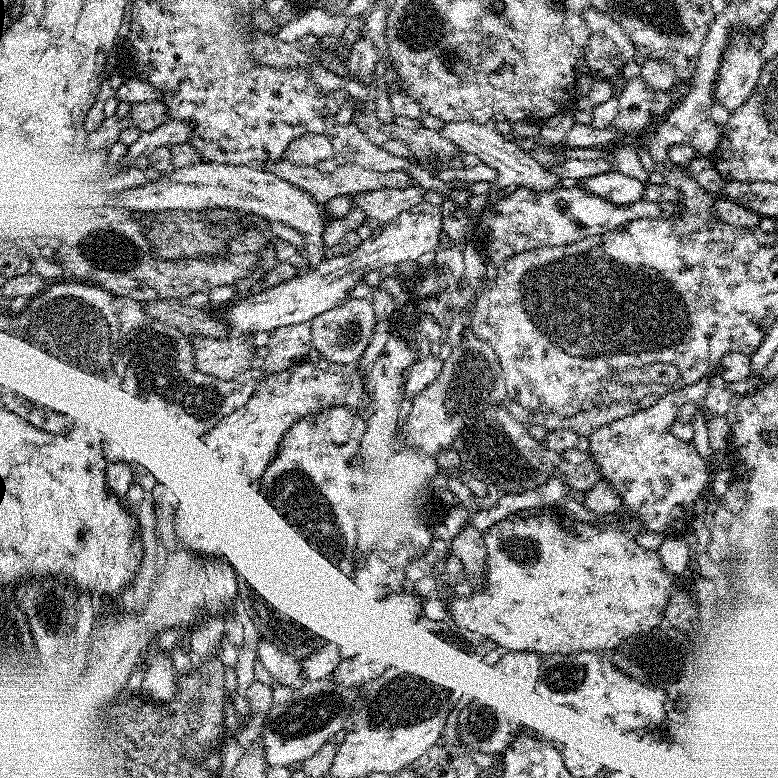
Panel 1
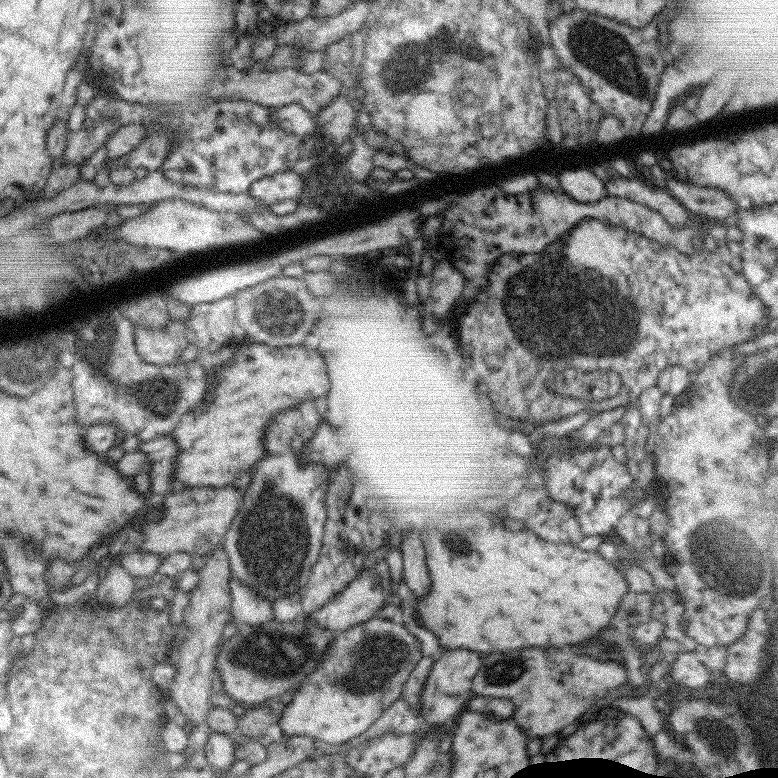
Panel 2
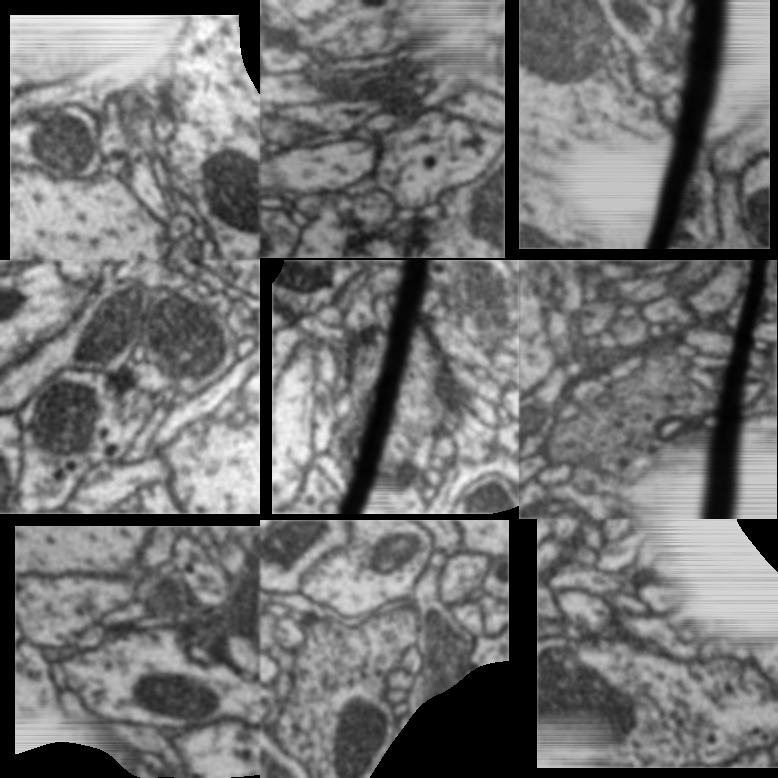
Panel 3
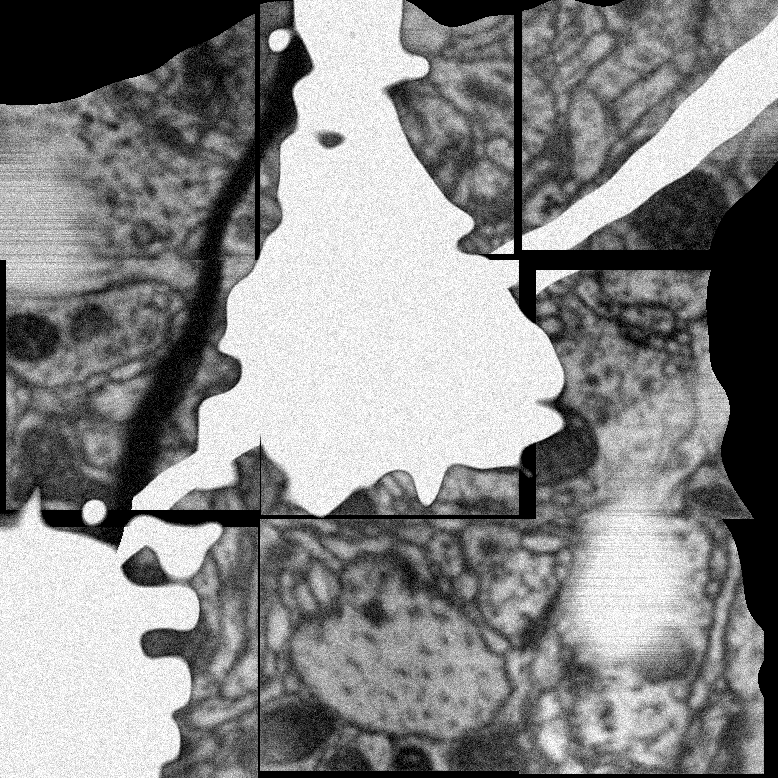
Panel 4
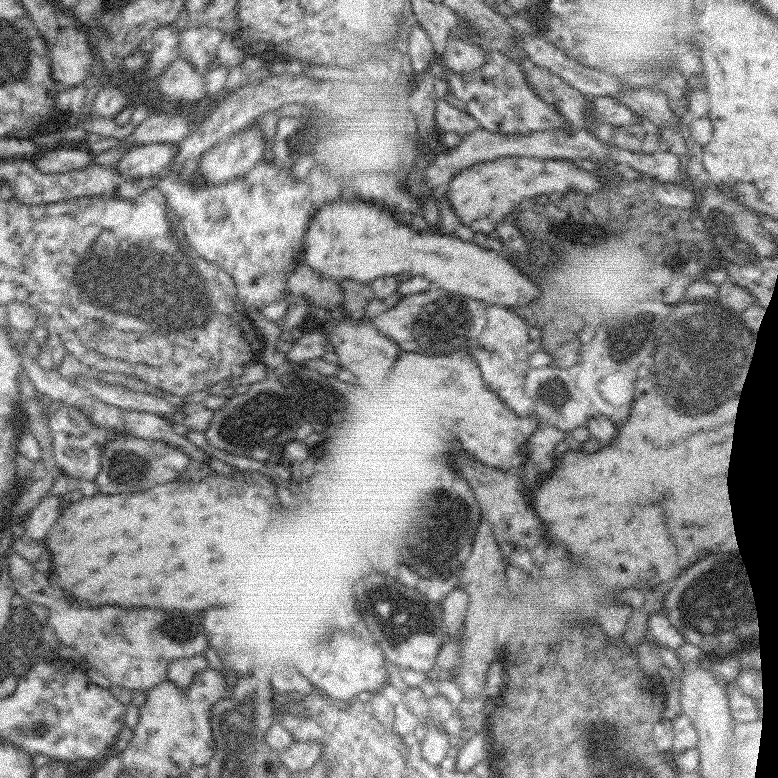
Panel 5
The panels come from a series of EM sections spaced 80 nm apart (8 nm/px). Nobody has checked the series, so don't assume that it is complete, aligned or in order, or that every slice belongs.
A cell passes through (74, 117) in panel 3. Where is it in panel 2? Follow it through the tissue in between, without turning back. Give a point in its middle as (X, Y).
(555, 522)

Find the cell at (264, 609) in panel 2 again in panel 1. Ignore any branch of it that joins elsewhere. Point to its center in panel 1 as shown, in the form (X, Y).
(282, 667)

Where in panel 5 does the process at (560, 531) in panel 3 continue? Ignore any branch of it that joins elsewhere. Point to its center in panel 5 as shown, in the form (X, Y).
(164, 51)

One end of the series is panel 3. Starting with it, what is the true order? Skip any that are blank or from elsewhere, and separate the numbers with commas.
3, 5, 2, 1, 4

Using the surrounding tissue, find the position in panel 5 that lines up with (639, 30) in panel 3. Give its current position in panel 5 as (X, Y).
(622, 347)

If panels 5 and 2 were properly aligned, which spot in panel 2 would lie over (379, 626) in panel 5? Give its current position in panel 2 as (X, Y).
(310, 670)

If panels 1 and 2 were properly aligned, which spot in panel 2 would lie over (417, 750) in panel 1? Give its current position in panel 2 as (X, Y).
(356, 725)

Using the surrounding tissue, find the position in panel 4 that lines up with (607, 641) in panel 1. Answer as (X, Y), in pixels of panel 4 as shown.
(455, 740)

